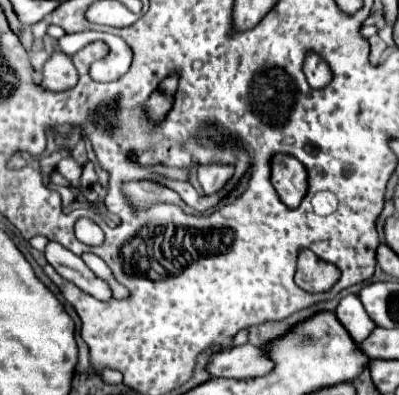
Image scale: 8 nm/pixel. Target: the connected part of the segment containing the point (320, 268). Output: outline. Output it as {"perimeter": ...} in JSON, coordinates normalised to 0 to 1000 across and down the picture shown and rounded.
{"perimeter":[[[759,630],[749,641],[739,716],[754,732],[764,732],[774,742],[810,742],[810,737],[830,732],[850,701],[855,701],[855,691],[845,686],[845,676],[835,676],[835,666],[805,661],[774,630]]]}

